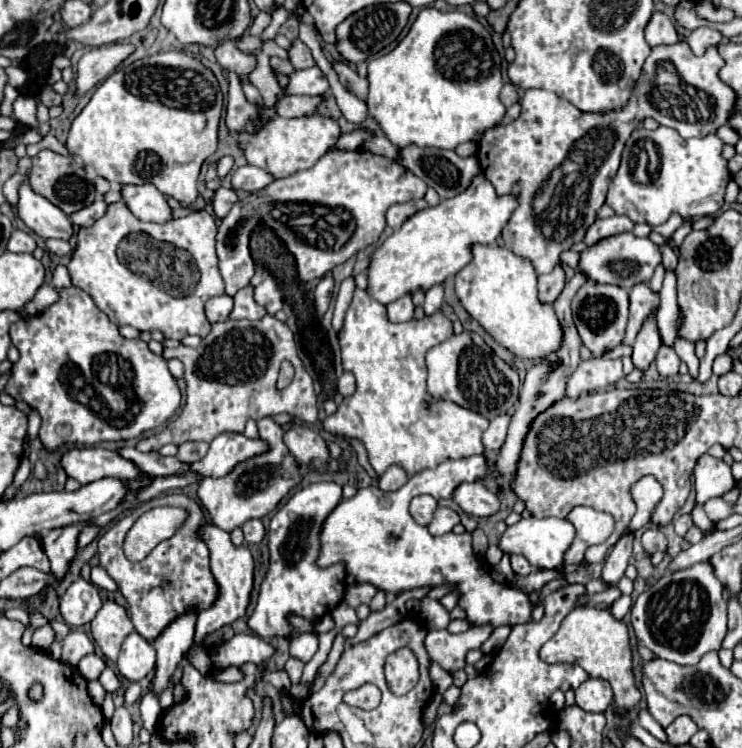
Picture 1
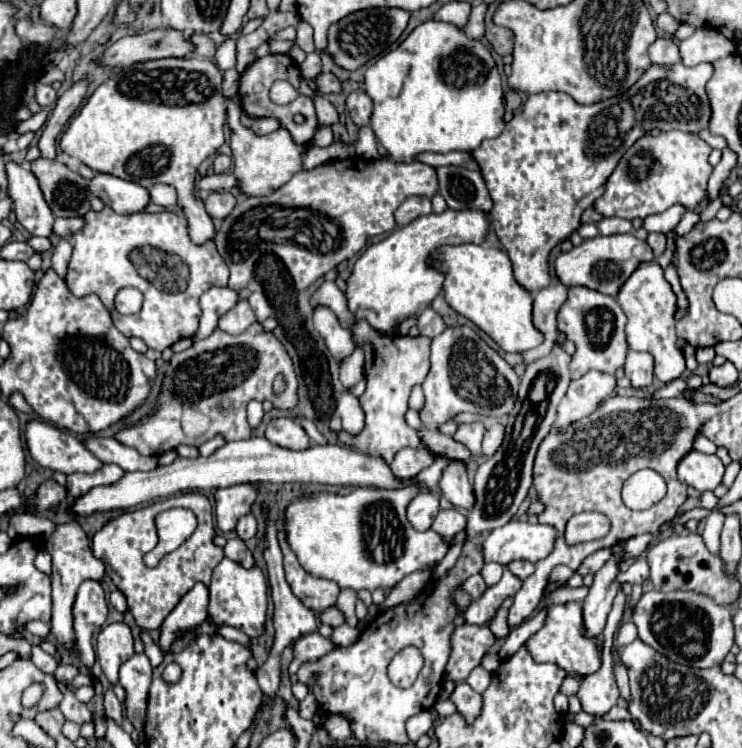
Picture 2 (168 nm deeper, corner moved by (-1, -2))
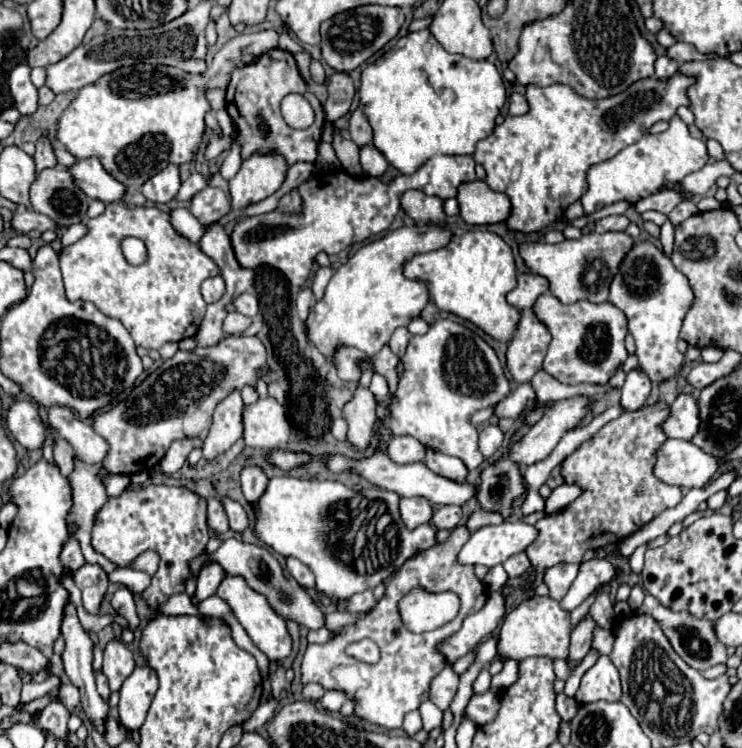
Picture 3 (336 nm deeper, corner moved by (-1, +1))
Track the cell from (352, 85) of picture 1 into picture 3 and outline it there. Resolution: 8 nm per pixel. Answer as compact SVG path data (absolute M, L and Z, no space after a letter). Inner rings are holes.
M357 108L351 116L351 126L349 126L349 134L351 134L351 140L363 148L367 144L371 144L371 138L373 138L373 132L371 132L371 126L367 124L361 108Z

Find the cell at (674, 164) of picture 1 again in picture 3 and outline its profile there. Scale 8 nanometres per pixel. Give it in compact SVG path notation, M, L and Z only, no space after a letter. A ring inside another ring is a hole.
M673 116L669 120L669 128L665 132L661 132L657 136L645 134L639 142L623 148L617 156L605 160L605 162L593 164L587 170L587 190L579 198L579 202L583 206L583 212L589 216L589 214L601 210L603 206L619 202L619 200L637 202L641 198L647 198L647 196L659 192L661 186L667 182L675 182L675 190L679 190L681 188L679 182L687 174L703 168L707 164L707 158L709 156L707 156L705 142L693 138L687 130L687 124L679 116Z

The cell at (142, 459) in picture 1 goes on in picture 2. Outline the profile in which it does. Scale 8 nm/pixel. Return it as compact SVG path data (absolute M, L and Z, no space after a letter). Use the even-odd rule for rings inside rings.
M91 437L85 439L83 445L89 451L95 451L95 455L103 459L103 463L115 463L123 471L151 471L159 465L155 455L139 455L139 451L135 451L133 447L127 447L111 437Z

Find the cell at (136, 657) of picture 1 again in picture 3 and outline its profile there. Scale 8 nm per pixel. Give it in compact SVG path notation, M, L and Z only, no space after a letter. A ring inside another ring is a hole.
M141 666L123 682L119 700L119 722L129 732L139 730L157 692L157 676L151 668Z

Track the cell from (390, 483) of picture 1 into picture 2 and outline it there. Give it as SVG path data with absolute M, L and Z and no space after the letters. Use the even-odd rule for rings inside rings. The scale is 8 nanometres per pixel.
M405 447L403 451L399 451L393 459L393 463L389 465L393 475L399 479L399 481L405 481L405 479L411 479L413 475L417 475L423 467L429 467L433 463L433 455L427 451L427 449L409 449Z

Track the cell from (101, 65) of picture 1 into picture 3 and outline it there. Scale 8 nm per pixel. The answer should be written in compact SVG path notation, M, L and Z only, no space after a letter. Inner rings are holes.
M41 138L37 142L37 152L35 152L35 166L37 166L37 172L45 170L45 168L55 168L57 166L57 160L55 160L55 154L53 154L53 148L49 144L47 138Z

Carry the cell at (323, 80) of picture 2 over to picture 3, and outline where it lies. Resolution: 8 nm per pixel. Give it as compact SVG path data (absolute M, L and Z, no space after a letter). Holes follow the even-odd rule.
M333 72L329 76L327 90L329 90L329 98L323 104L323 108L325 108L327 120L335 122L335 120L339 120L341 116L345 116L349 112L353 96L355 96L355 84L353 84L349 74Z

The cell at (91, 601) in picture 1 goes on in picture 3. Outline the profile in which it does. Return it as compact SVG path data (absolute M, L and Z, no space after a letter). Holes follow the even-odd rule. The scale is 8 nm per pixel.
M85 562L79 570L75 570L73 580L83 592L85 610L91 612L91 614L97 614L101 600L107 592L107 584L109 584L107 572L99 564L87 564Z

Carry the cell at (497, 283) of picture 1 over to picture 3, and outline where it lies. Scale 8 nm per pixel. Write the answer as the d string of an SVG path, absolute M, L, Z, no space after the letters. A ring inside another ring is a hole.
M469 230L451 236L443 248L411 258L405 264L403 274L409 280L423 282L439 310L473 322L499 342L511 340L511 332L515 330L521 312L507 304L505 294L517 286L517 272L511 248L497 234Z

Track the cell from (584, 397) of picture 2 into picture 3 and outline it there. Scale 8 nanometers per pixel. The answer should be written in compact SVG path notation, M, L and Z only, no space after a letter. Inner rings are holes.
M583 396L555 402L555 406L547 410L545 416L531 426L517 444L511 446L509 460L519 466L531 466L545 460L561 436L573 430L585 412L587 400Z

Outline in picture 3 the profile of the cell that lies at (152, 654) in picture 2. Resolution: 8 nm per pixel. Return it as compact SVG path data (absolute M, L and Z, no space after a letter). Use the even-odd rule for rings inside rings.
M119 588L113 594L111 606L115 608L117 614L127 618L129 628L137 628L139 626L139 618L137 618L137 612L135 612L135 594L129 588Z

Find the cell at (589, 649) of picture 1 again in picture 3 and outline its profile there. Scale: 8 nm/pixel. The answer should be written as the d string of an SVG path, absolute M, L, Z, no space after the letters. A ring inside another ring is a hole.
M531 596L513 608L497 634L497 654L513 658L517 662L529 656L547 656L547 658L567 658L569 648L569 612L565 612L559 602L549 596Z

